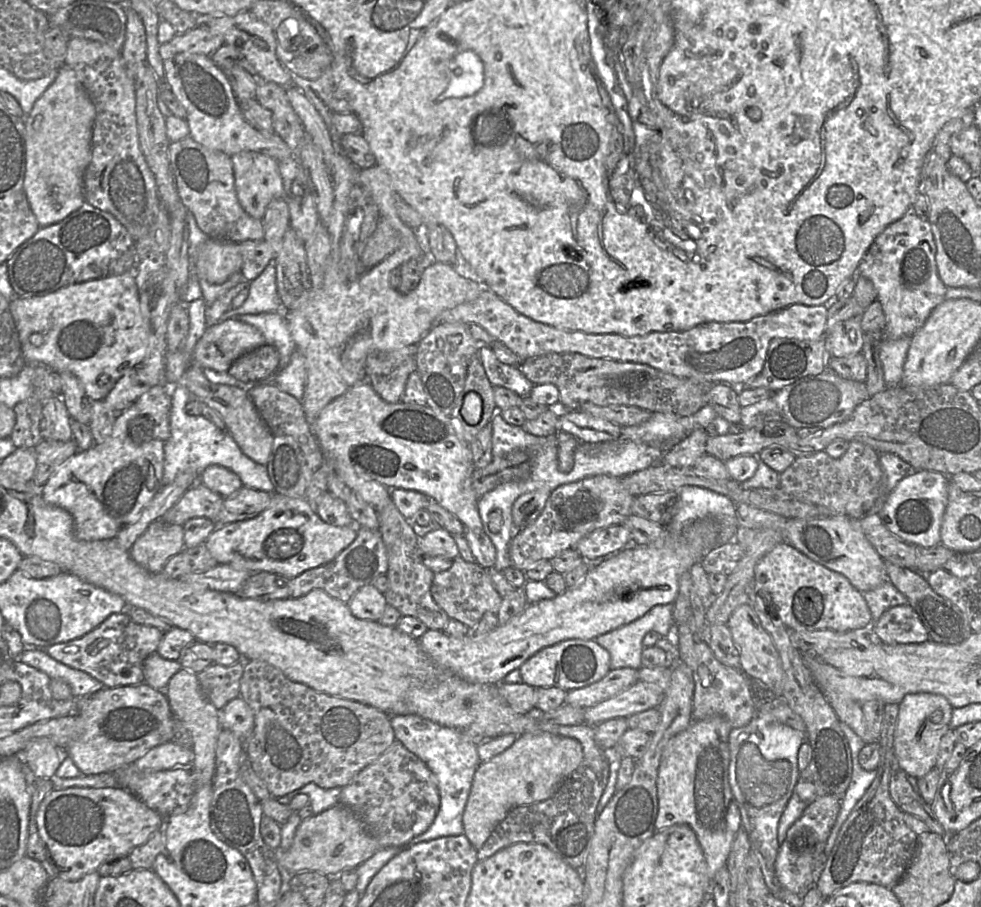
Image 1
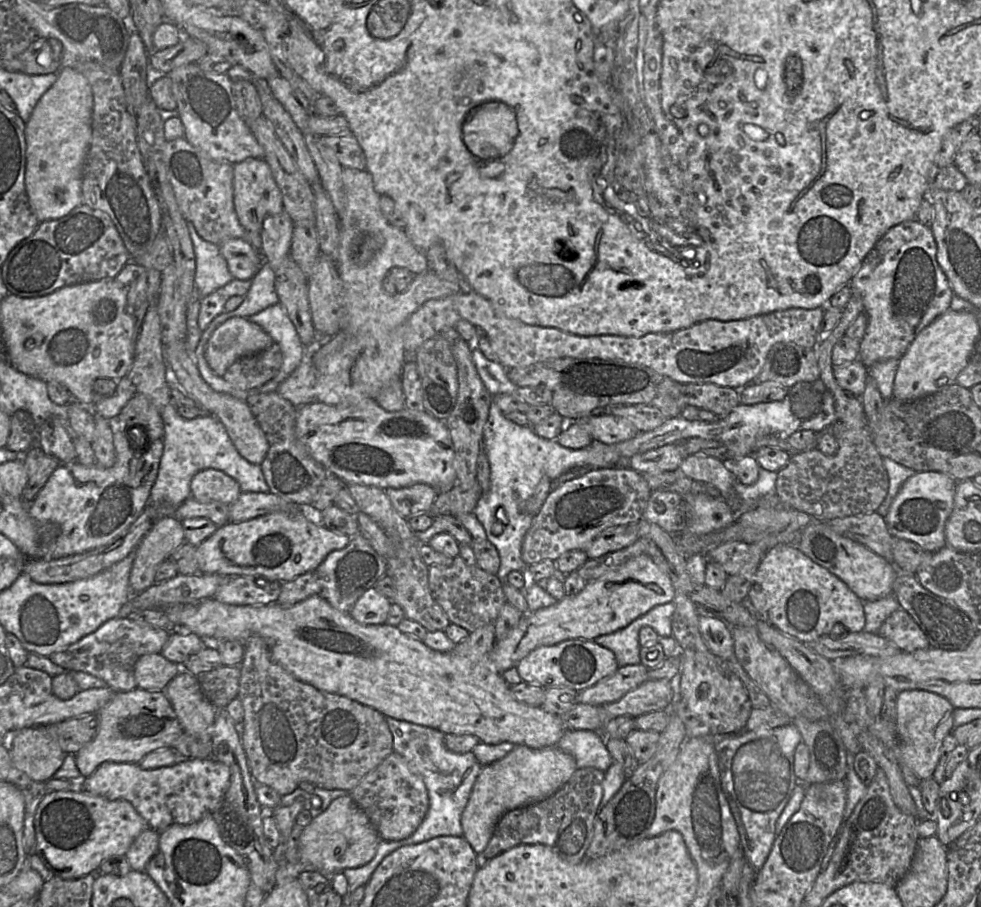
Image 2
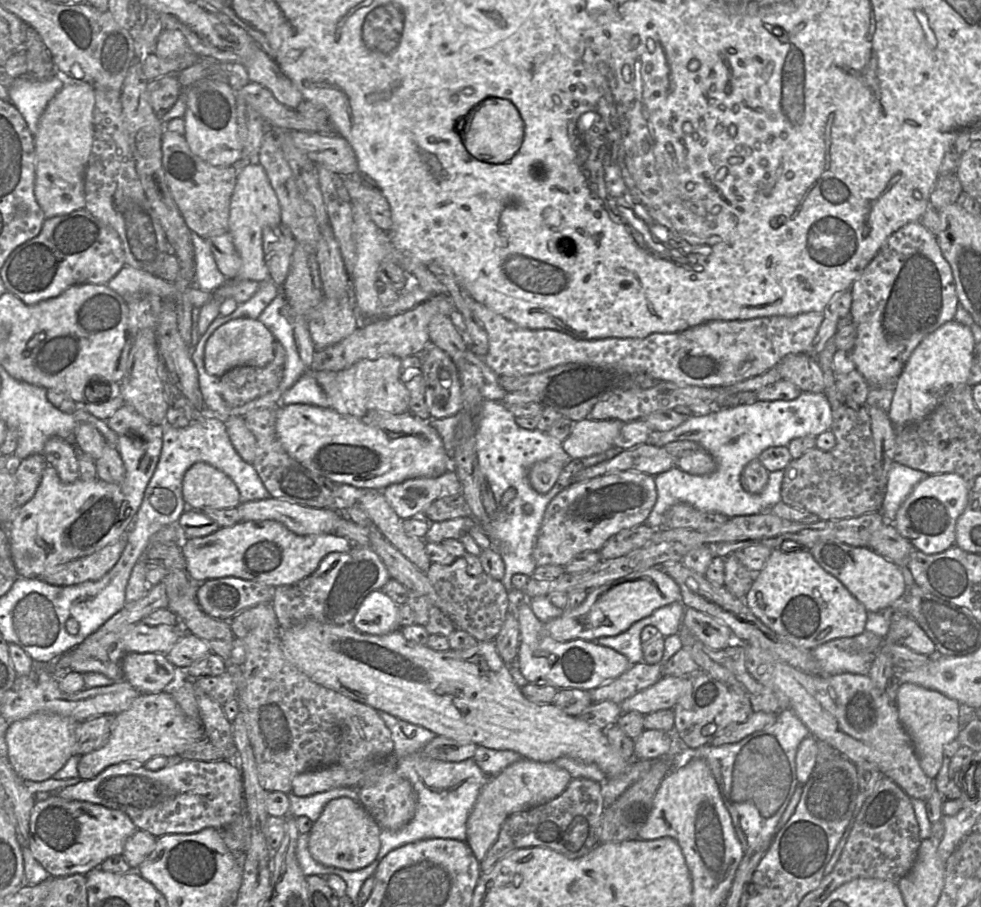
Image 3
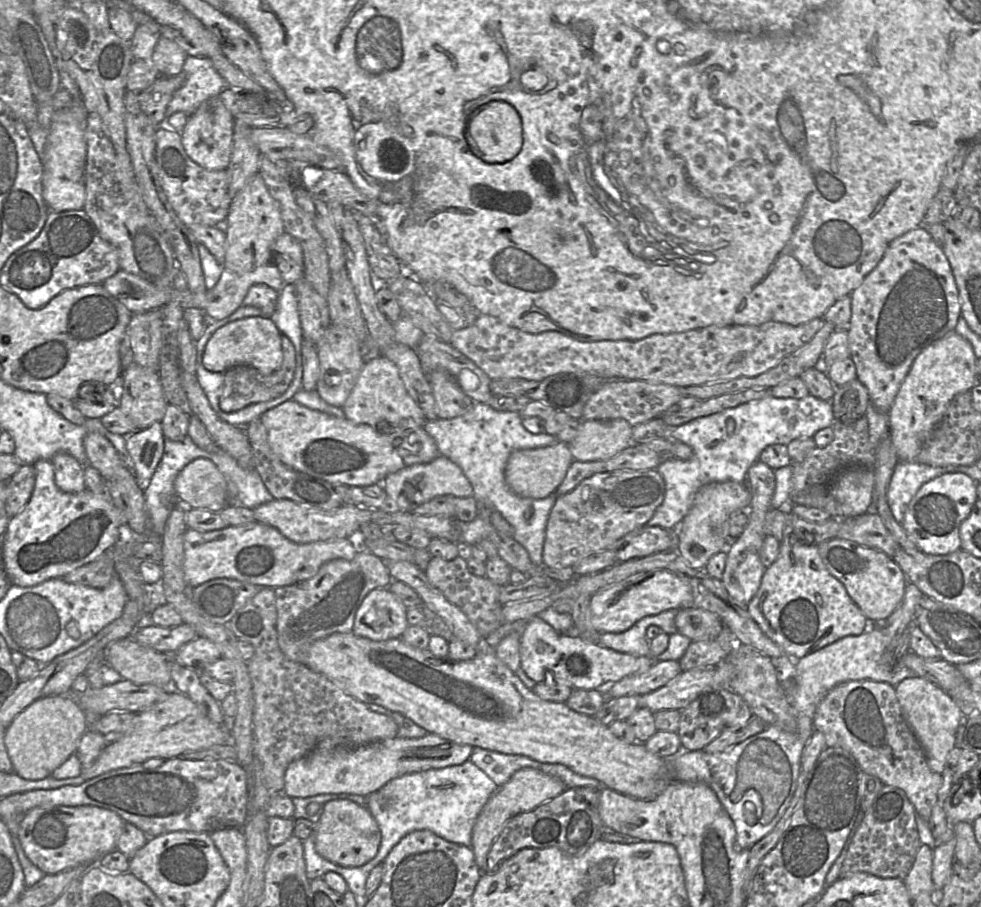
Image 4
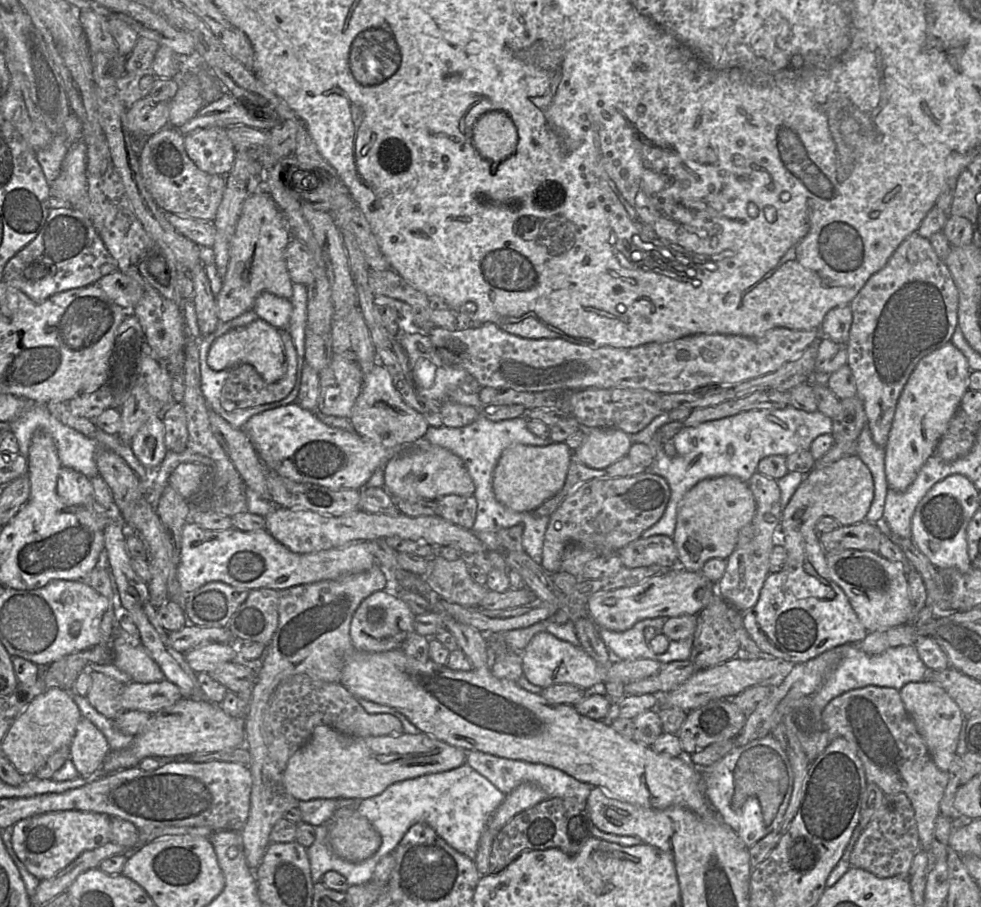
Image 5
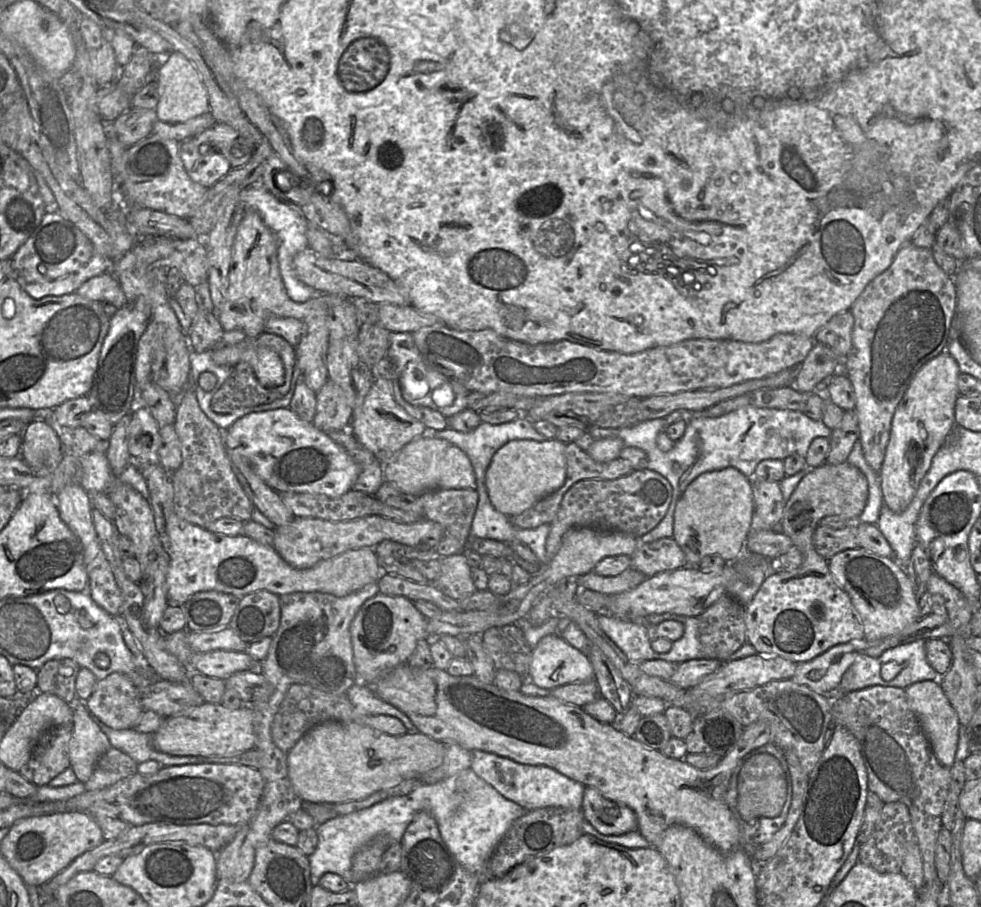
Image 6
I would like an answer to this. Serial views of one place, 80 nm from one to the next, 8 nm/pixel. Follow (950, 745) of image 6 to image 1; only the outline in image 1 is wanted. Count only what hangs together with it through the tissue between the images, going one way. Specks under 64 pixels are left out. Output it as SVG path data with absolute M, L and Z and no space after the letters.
M912 693L901 700L894 732L894 754L896 764L910 778L916 780L935 768L942 736L950 727L953 707L940 694Z

